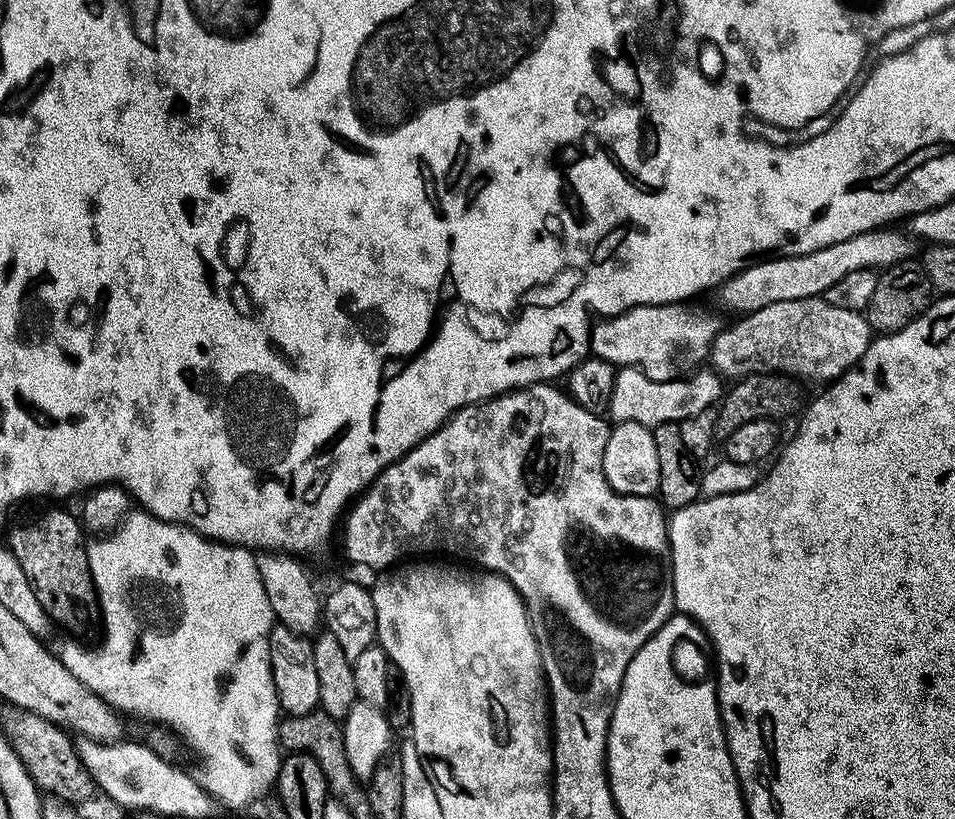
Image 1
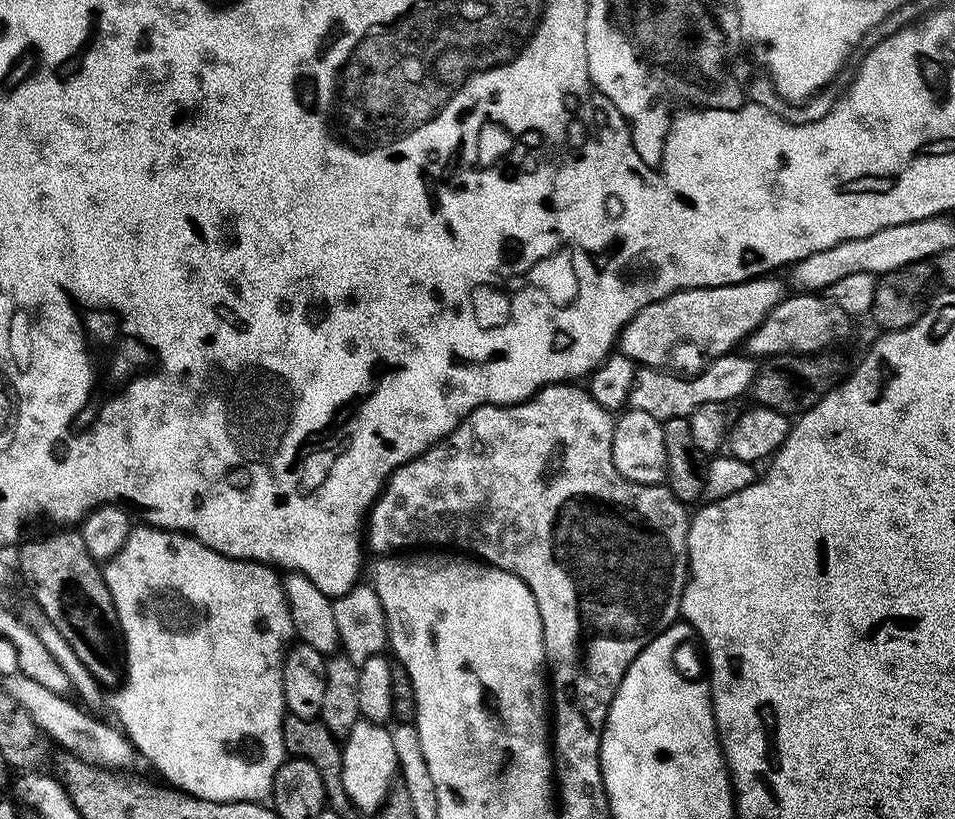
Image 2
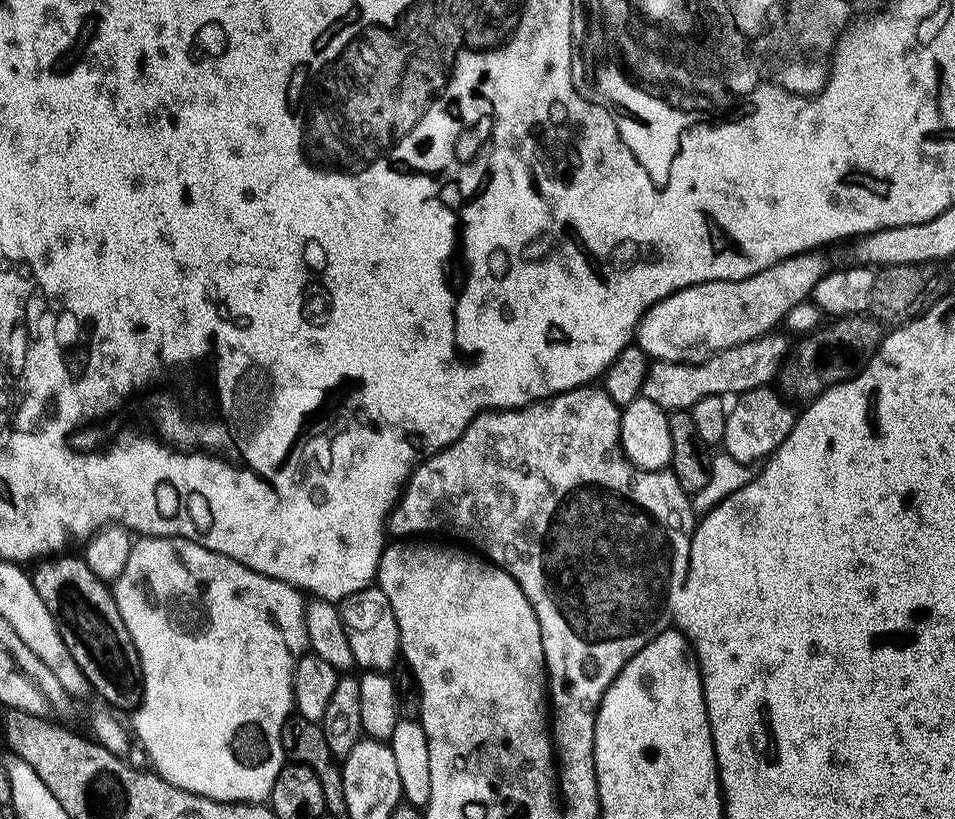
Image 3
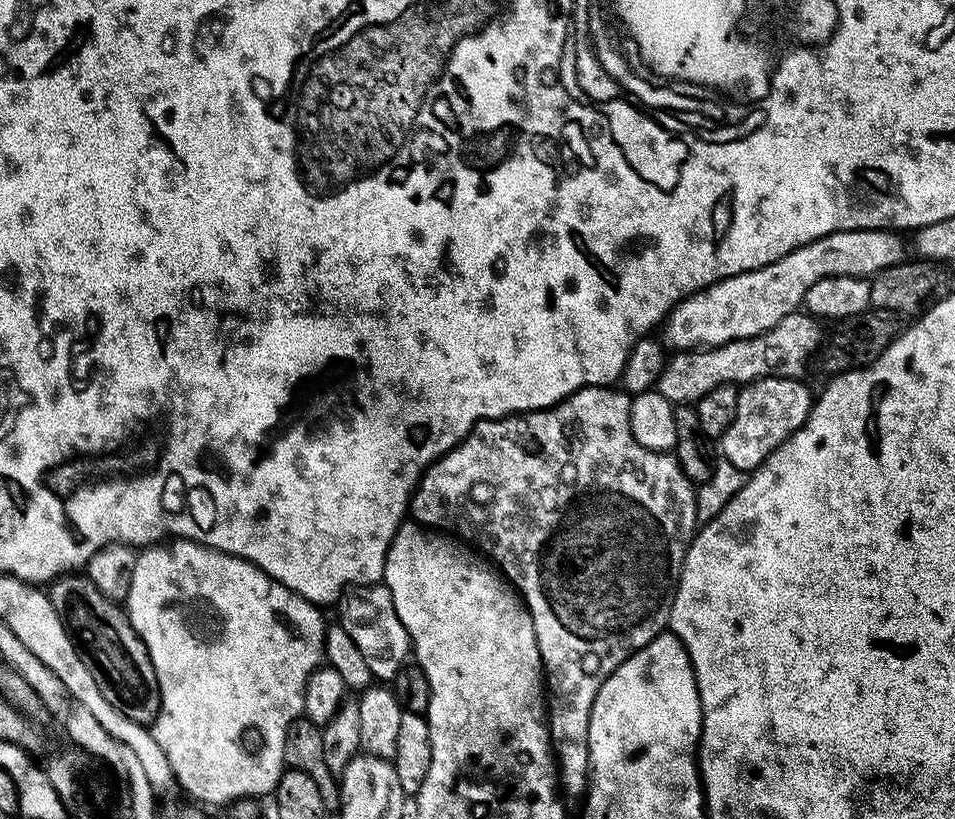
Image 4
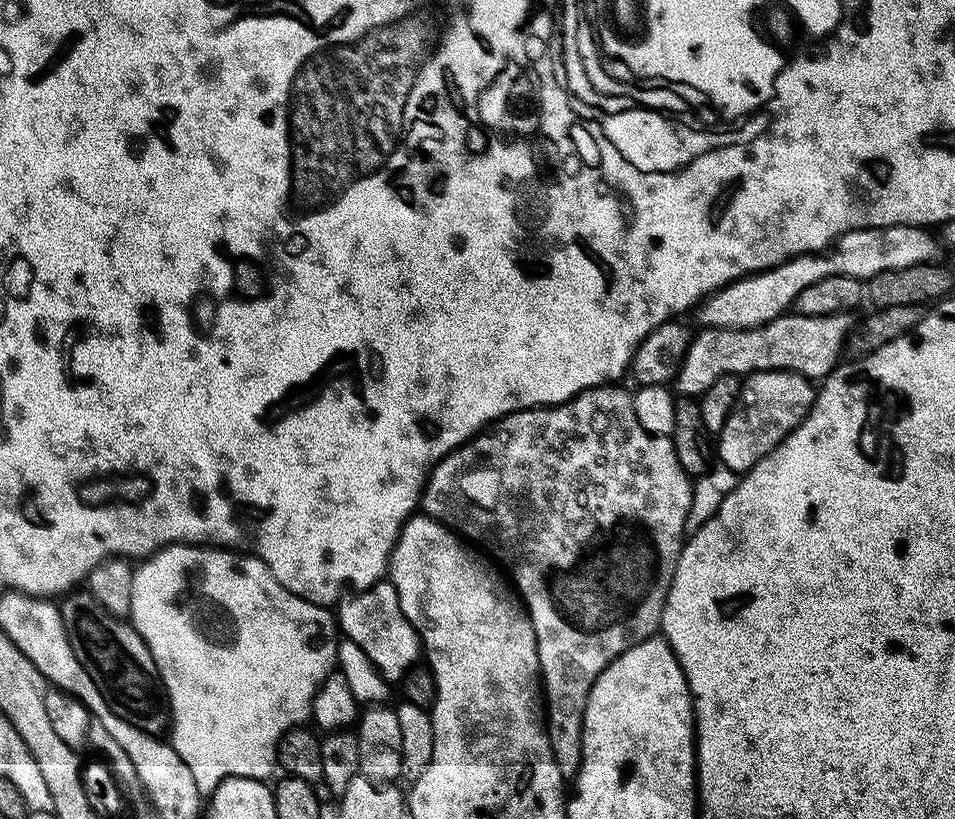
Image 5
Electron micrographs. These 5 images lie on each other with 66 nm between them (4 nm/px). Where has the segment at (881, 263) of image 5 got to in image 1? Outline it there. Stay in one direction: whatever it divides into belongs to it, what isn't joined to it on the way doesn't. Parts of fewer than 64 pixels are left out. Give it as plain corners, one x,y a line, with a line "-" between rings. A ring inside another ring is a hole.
683,303
679,304
647,304
620,312
617,316
609,316
593,323
590,333
590,352
597,360
605,360
614,366
631,366
645,372
651,380
666,382
677,379
678,374
688,374
697,366
709,359
712,343
722,329
722,322
708,312
695,312

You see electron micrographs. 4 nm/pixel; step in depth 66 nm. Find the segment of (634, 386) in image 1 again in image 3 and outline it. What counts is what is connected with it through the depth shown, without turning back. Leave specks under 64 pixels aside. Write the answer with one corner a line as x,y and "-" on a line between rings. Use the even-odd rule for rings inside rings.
776,335
759,336
757,340
742,342
721,352
713,352
711,356
695,364
649,363
642,394
671,414
690,410
707,396
728,398
731,397
731,392
743,394
753,388
771,385
779,377
780,366
790,351
790,340
789,344
787,340
789,337

